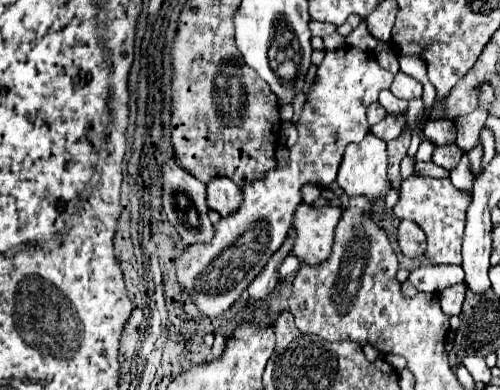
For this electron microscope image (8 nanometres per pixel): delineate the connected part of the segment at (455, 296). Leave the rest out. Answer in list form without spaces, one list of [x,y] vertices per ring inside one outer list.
[[[456,284],[456,286],[446,288],[444,292],[440,292],[440,304],[442,304],[442,310],[444,310],[448,316],[460,314],[464,296],[466,296],[466,284]]]

